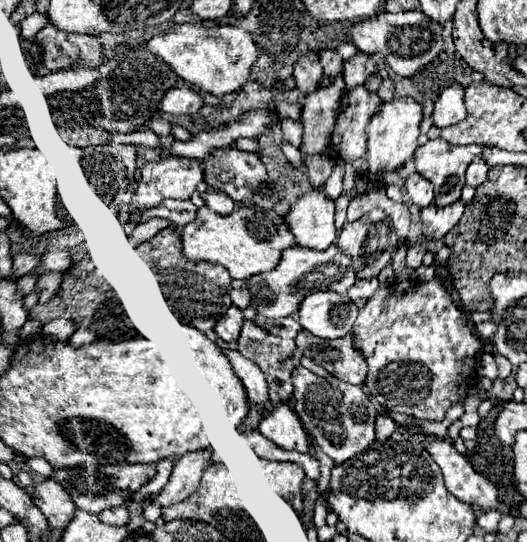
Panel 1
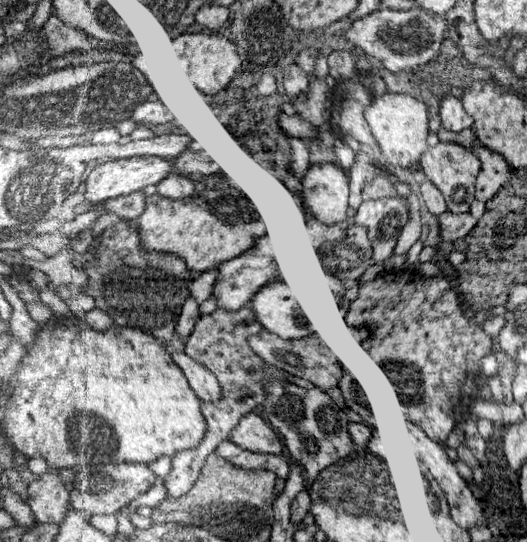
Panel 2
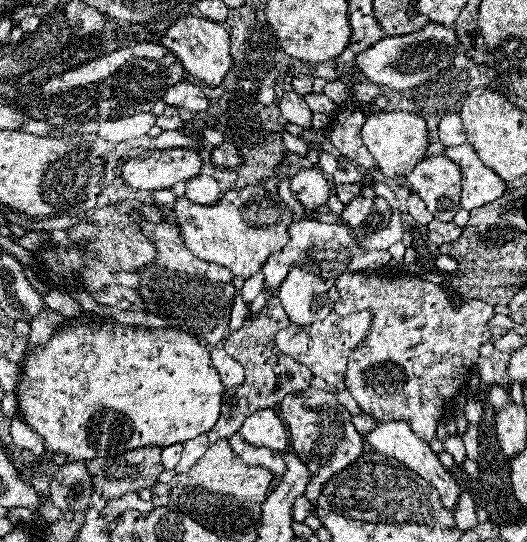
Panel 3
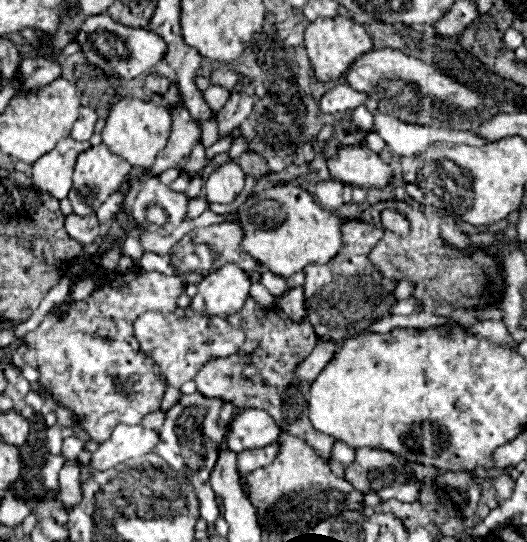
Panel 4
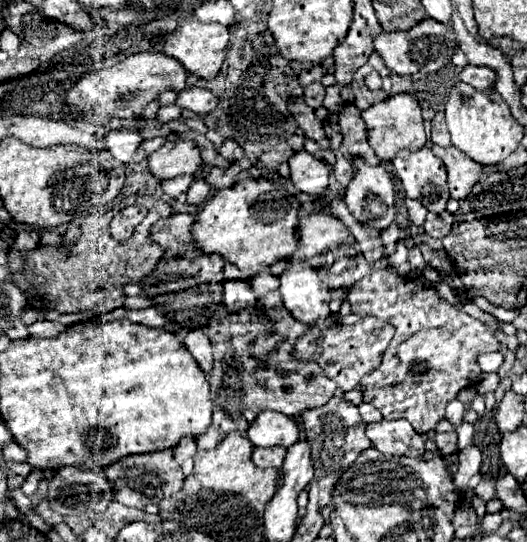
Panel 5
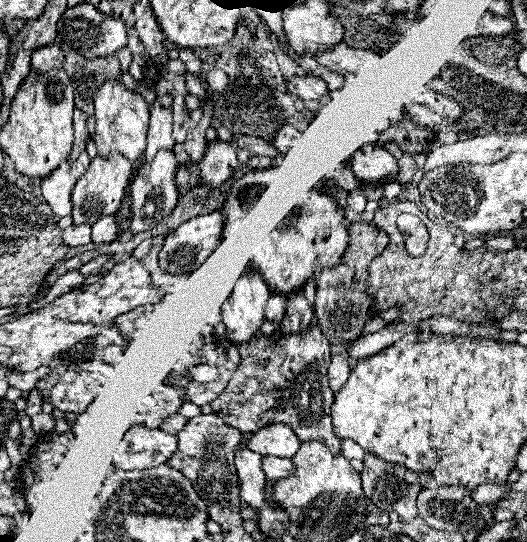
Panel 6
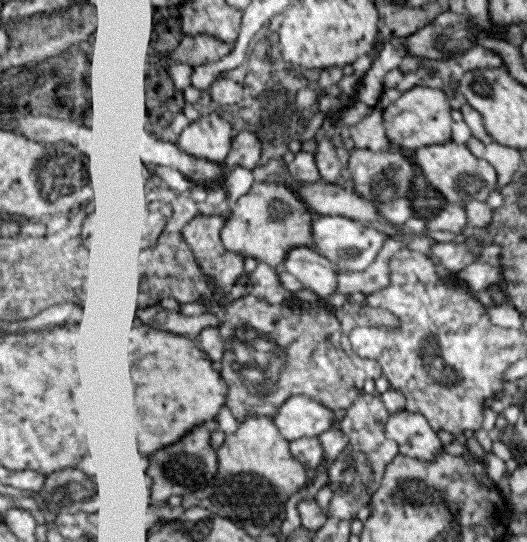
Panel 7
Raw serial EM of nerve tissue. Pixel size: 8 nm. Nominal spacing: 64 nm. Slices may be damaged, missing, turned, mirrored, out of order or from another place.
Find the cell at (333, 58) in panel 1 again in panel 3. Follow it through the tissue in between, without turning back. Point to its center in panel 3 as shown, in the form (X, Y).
(302, 83)

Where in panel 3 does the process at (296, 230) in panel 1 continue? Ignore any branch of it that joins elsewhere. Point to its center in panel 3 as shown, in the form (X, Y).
(311, 188)

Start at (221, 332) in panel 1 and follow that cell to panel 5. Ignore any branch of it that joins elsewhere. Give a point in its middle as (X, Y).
(238, 295)

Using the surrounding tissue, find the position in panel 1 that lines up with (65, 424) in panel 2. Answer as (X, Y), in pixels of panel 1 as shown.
(55, 432)

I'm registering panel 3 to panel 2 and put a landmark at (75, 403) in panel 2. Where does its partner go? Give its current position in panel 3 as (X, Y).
(102, 397)

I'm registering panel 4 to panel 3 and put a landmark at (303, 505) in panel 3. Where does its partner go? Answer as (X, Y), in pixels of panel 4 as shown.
(217, 509)

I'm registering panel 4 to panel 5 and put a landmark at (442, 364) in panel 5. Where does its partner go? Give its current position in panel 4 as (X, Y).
(79, 371)

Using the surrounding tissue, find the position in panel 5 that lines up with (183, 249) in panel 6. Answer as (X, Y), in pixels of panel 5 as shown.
(339, 250)

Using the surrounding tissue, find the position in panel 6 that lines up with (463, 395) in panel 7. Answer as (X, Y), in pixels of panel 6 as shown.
(49, 373)

